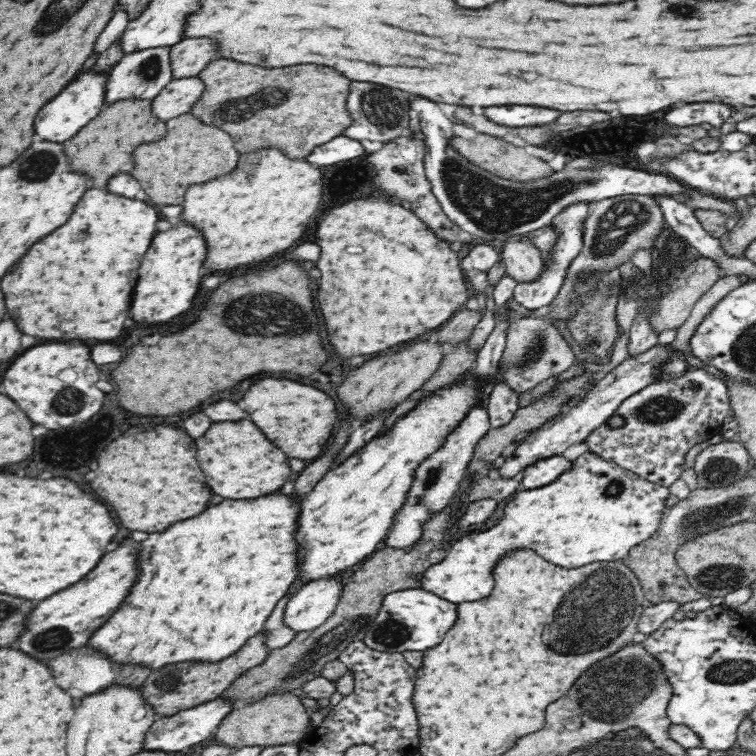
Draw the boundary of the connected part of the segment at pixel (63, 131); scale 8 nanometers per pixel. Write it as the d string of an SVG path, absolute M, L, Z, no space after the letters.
M95 68L79 71L76 78L52 100L44 110L40 110L40 116L36 116L36 134L42 140L50 142L64 142L72 138L76 132L86 126L93 118L96 118L102 109L106 108L106 83L109 72L99 72Z

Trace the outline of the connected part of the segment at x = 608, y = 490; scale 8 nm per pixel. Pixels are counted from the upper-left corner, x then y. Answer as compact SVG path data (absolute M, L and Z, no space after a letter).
M587 450L570 461L570 468L564 470L555 482L536 490L520 490L510 499L512 502L507 500L503 516L495 526L479 533L470 533L446 547L444 560L423 572L420 587L454 604L486 598L494 586L492 570L496 562L514 548L536 550L544 560L564 568L578 568L591 562L621 561L633 546L646 541L658 530L670 494L668 487L650 483L639 474Z

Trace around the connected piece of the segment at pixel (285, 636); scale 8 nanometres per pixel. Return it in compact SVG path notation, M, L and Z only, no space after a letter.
M287 592L286 596L283 596L277 602L276 608L274 608L272 614L270 614L268 620L264 623L263 630L266 632L266 644L271 650L287 646L293 641L297 633L296 630L292 630L289 626L286 626L286 622L284 622L285 608L293 595L293 592Z

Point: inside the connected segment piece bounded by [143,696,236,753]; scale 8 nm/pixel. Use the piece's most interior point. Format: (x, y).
(176, 733)

